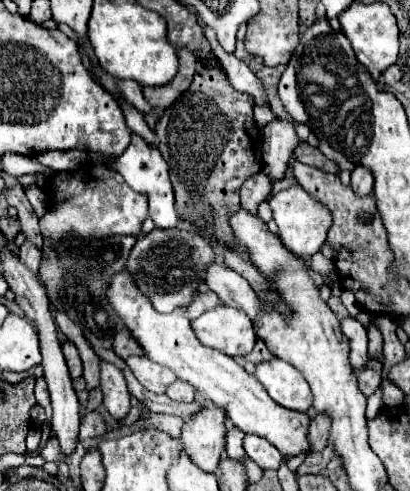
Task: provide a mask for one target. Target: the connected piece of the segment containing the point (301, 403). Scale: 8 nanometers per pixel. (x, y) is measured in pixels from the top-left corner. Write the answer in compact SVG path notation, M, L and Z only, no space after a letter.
M271 358L255 366L255 378L265 386L267 394L283 408L307 412L311 406L311 388L303 374L289 362Z

